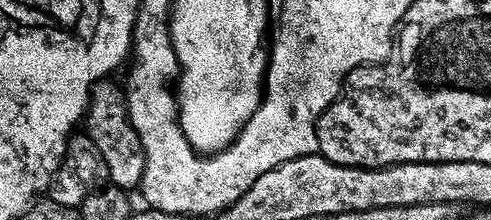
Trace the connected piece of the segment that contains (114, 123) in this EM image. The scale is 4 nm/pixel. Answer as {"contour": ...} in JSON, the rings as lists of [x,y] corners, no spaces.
{"contour":[[[115,78],[97,79],[92,84],[92,92],[88,94],[86,110],[86,133],[94,145],[98,145],[98,153],[102,153],[102,161],[106,161],[108,183],[123,189],[139,188],[144,172],[144,150],[142,141],[128,120],[128,105],[124,102],[124,91],[115,83]]]}

